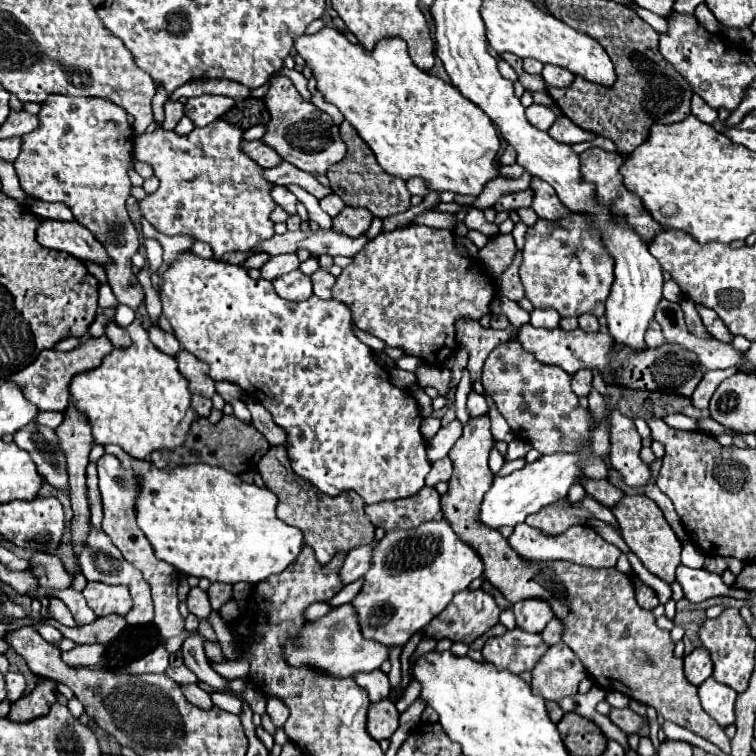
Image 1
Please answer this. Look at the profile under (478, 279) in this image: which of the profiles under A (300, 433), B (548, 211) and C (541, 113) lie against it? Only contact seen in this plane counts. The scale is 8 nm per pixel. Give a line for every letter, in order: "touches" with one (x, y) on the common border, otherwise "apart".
A: touches (348, 308)
B: apart
C: apart

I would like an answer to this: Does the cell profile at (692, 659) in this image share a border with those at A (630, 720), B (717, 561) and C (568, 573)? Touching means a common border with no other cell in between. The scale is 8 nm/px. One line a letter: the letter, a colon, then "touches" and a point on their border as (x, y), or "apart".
A: apart
B: apart
C: touches (685, 676)

